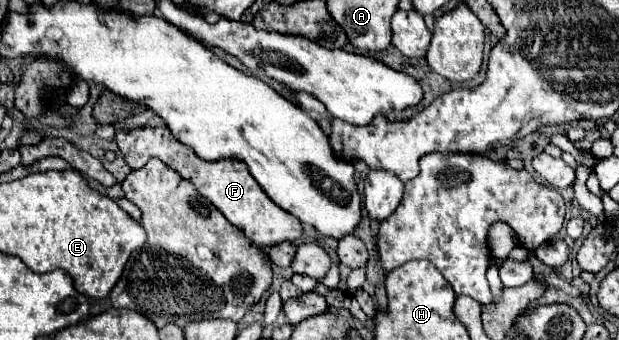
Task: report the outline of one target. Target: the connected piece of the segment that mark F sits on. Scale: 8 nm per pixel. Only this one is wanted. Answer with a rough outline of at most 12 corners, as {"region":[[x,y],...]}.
{"region":[[166,127],[116,133],[132,169],[158,157],[256,247],[302,225],[236,159],[200,161]]}

